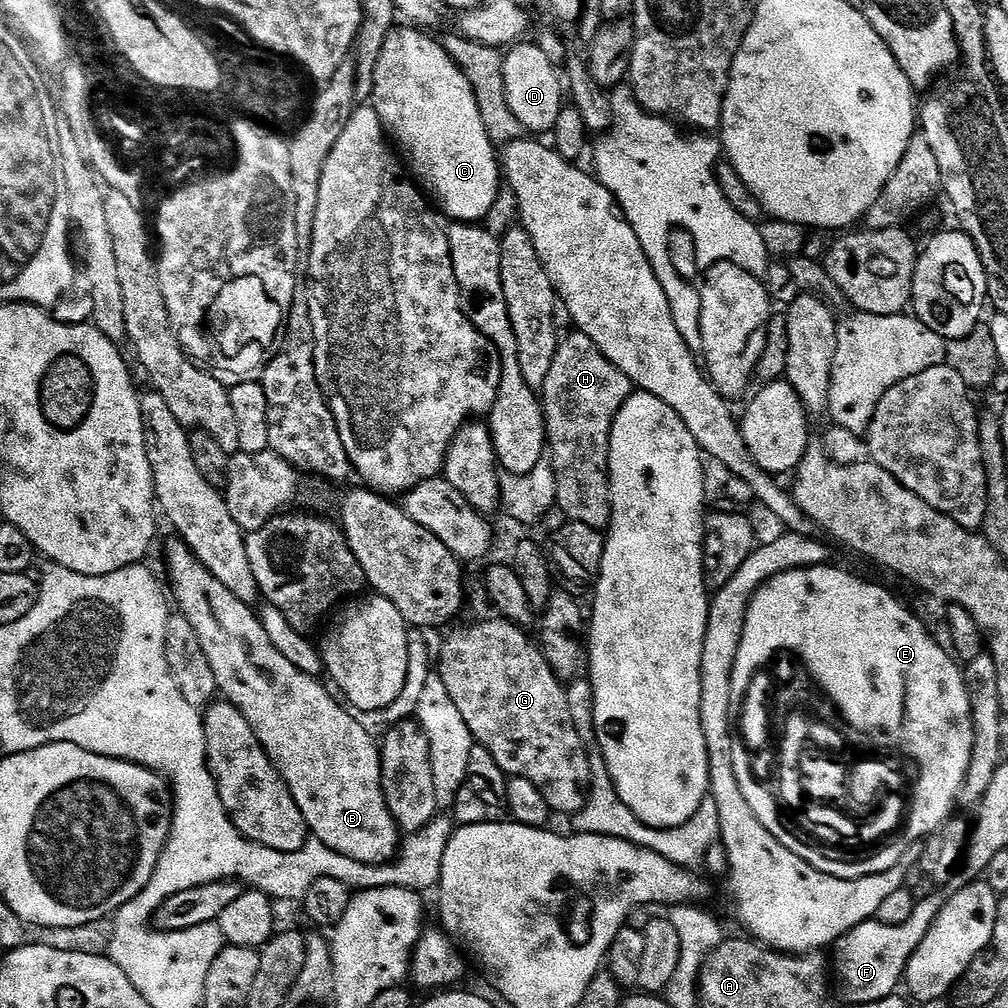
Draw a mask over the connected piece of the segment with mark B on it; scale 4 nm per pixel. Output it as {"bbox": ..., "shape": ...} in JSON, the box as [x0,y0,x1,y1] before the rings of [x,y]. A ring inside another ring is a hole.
{"bbox":[164,538,402,864],"shape":[[[179,538],[171,539],[164,544],[164,564],[168,567],[168,580],[172,583],[171,599],[178,612],[185,616],[197,632],[202,654],[213,670],[219,695],[233,704],[254,730],[264,753],[294,798],[307,831],[330,850],[360,863],[380,864],[393,859],[402,836],[383,798],[377,741],[372,741],[371,734],[355,720],[357,717],[335,695],[332,697],[319,684],[321,681],[317,677],[306,675],[298,670],[298,666],[286,662],[282,654],[278,654],[259,615],[234,594],[230,594],[230,590],[226,590],[226,586],[222,586],[222,582],[218,582],[210,570],[206,570],[203,562],[188,549],[188,543]]]}

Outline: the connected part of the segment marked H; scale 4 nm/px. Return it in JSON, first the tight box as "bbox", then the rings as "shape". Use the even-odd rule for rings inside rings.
{"bbox":[542,330,634,530],"shape":[[[572,330],[568,337],[564,336],[559,341],[542,389],[542,407],[546,448],[550,453],[552,472],[556,476],[555,507],[561,508],[573,524],[604,530],[612,519],[612,502],[608,491],[608,443],[614,418],[633,391],[634,385],[626,378],[626,374],[610,363],[586,334]]]}

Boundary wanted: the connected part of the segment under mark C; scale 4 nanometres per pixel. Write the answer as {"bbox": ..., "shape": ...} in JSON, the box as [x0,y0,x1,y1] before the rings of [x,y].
{"bbox":[370,26,502,224],"shape":[[[415,26],[392,28],[384,39],[376,59],[376,68],[372,71],[370,104],[376,109],[378,118],[384,123],[385,133],[398,149],[407,171],[414,177],[425,197],[441,213],[444,211],[449,221],[475,224],[483,221],[483,216],[496,204],[500,184],[502,188],[502,164],[498,159],[498,148],[496,152],[488,137],[488,128],[484,125],[476,92],[471,82],[464,77],[465,69],[456,64],[443,49],[441,41],[432,36],[435,35]]]}

